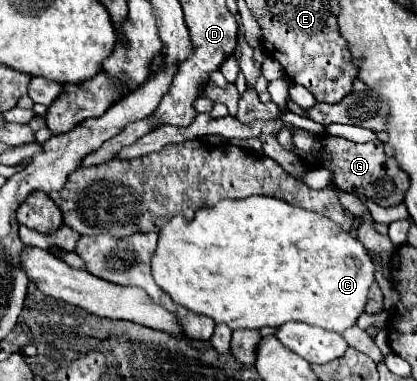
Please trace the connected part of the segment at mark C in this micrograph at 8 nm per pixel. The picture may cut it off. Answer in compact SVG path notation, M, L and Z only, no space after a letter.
M248 196L246 200L220 200L212 208L198 210L192 220L174 216L166 222L158 232L152 278L178 306L210 316L216 324L226 324L232 330L306 322L324 330L344 332L364 312L368 290L374 282L374 264L364 244L332 220L272 196Z

